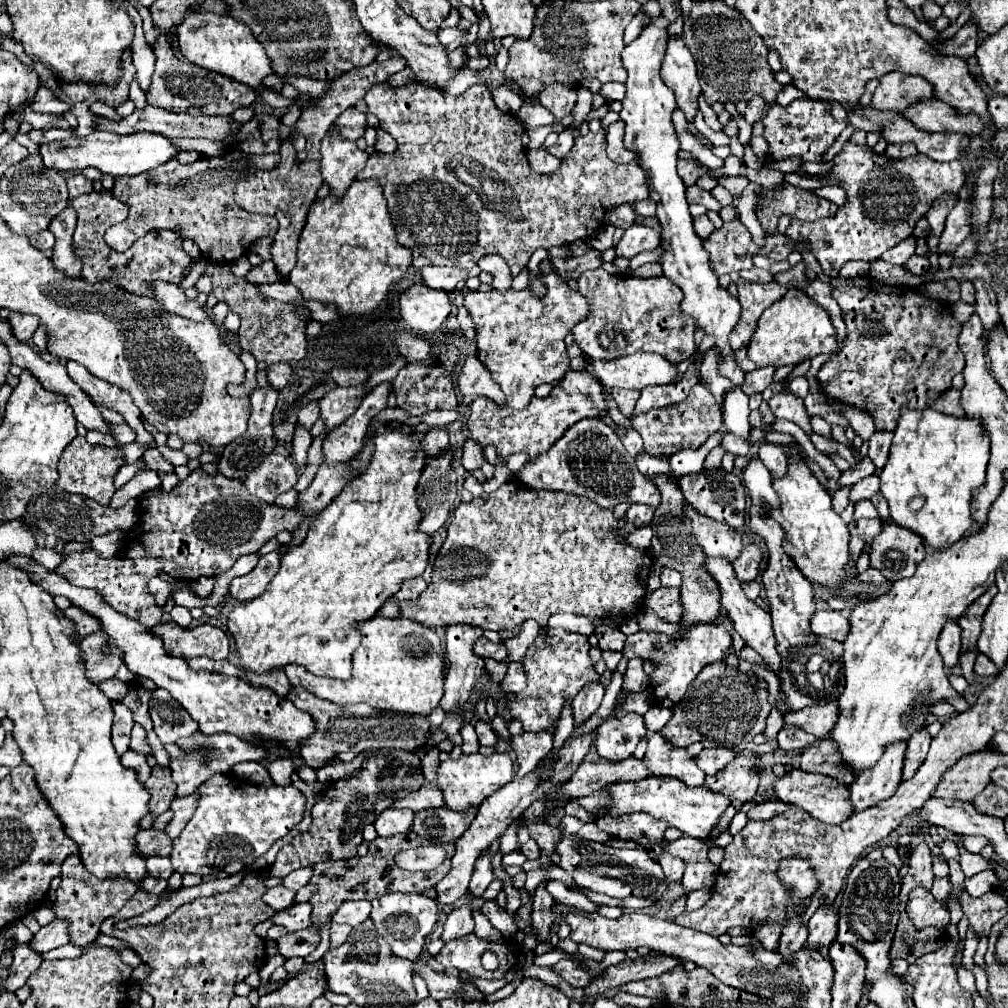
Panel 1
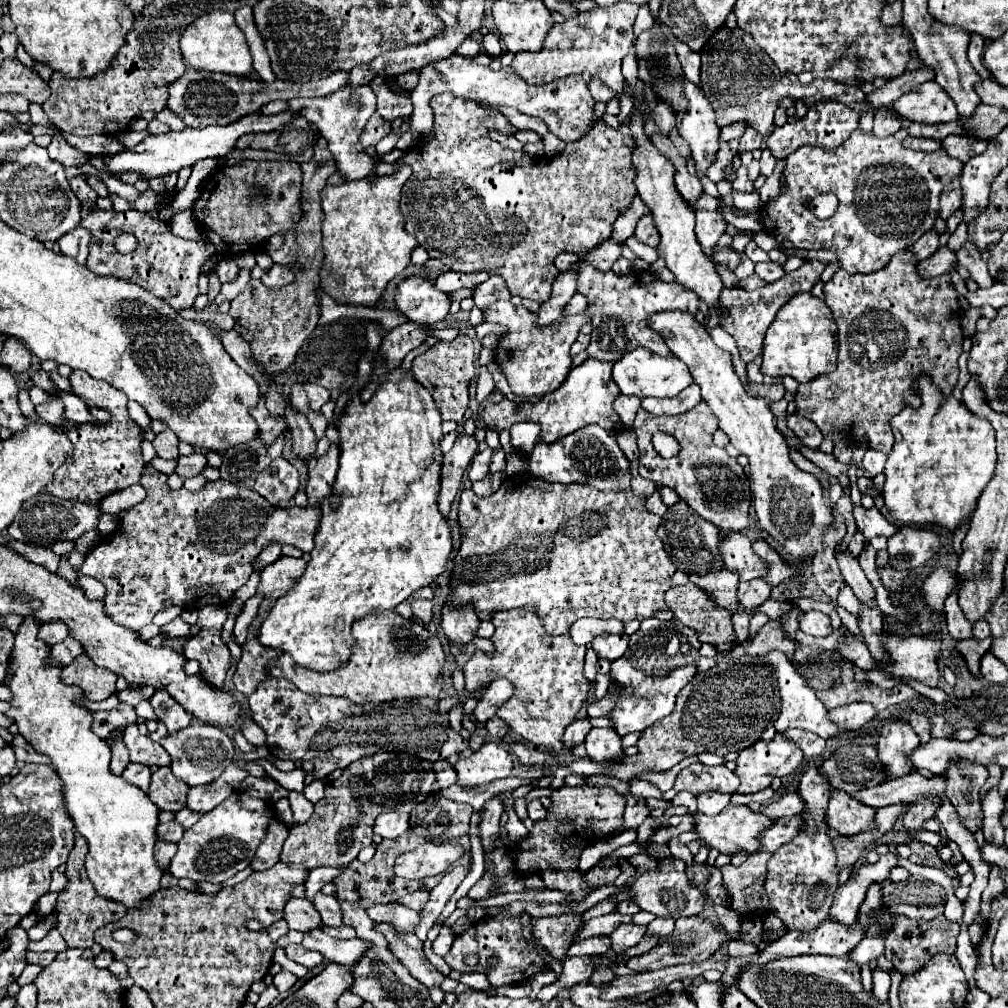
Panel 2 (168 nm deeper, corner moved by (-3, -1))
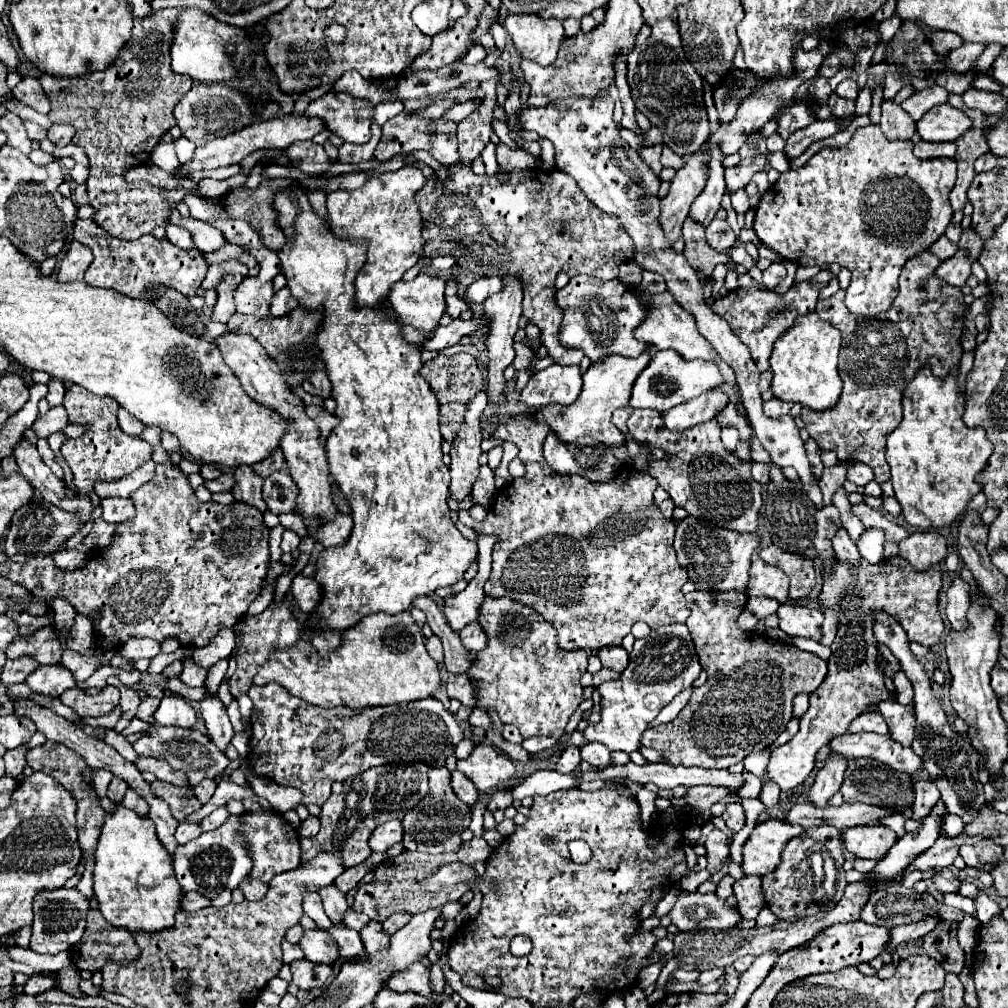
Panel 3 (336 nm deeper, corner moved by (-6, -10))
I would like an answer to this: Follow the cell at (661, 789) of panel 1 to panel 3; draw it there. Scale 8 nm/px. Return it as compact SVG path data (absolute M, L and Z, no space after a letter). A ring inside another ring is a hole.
M766 820L758 824L748 842L744 844L744 862L742 870L746 874L766 876L774 872L780 864L780 856L784 846L792 840L804 834L802 826L792 826L784 820Z

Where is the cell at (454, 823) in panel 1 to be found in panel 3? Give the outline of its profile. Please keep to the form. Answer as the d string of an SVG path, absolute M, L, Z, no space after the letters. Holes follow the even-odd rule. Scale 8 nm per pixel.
M428 768L428 780L430 780L430 792L426 798L422 798L408 814L402 818L404 828L404 848L412 852L428 852L428 854L440 854L440 852L456 852L462 844L460 834L470 824L470 806L464 804L460 798L456 798L452 786L450 786L450 770L448 768Z

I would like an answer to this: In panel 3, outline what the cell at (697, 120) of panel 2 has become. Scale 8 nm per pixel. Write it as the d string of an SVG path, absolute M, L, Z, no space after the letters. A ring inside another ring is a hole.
M712 150L712 164L710 164L710 174L708 174L706 188L700 194L700 198L694 200L688 218L706 228L714 220L716 212L720 210L724 188L726 186L724 186L724 168L722 168L720 150Z

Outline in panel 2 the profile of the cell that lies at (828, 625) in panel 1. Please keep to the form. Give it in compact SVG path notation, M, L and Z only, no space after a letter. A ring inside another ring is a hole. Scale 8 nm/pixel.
M819 611L801 613L799 625L801 625L801 631L807 633L807 635L825 637L825 635L831 633L831 617L825 615L825 613L819 613Z

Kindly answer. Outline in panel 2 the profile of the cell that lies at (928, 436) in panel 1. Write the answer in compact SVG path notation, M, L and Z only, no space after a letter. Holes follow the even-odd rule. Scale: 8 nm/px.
M921 375L917 381L921 407L903 407L893 419L895 445L885 463L883 499L891 517L905 525L939 525L955 531L967 521L997 463L995 433L987 419L977 417L961 401L941 397L941 391Z

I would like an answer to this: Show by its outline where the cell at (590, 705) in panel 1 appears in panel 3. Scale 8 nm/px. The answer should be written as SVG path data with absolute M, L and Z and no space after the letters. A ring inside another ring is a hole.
M566 748L566 750L560 754L558 762L556 762L556 772L560 772L560 774L570 774L580 762L582 762L582 760L580 760L580 748Z

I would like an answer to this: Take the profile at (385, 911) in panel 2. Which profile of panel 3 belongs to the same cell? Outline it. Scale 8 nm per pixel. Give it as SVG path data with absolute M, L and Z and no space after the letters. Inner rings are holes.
M348 908L346 914L344 914L340 920L342 920L344 926L348 926L348 928L352 928L352 930L362 930L362 928L364 928L364 922L370 922L370 918L368 918L366 914L356 912L354 908Z

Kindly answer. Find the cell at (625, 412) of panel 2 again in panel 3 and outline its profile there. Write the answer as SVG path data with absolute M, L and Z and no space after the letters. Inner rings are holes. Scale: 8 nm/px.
M624 406L624 408L616 410L614 416L612 416L612 424L614 424L622 434L628 432L628 428L626 428L626 420L628 420L630 414L632 414L632 408L630 408L630 406Z

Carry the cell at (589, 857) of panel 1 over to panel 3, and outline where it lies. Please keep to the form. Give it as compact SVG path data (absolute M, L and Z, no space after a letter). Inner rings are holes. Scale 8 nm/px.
M680 894L676 906L668 914L680 932L692 930L730 930L742 916L736 904L726 902L716 894Z

